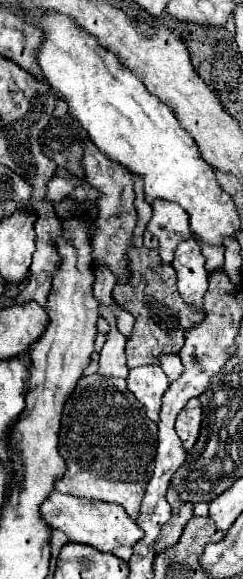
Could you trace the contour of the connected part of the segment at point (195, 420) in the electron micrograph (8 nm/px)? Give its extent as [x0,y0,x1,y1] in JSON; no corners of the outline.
[176,398,202,450]

